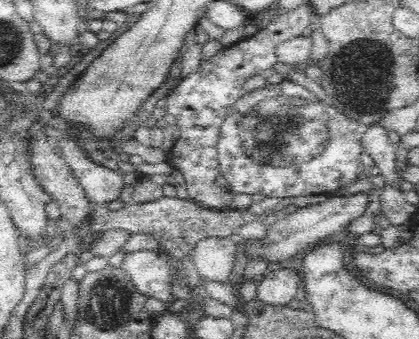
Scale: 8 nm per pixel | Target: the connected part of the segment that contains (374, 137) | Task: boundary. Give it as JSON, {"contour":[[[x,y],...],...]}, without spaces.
{"contour":[[[380,123],[370,125],[364,134],[362,145],[365,153],[370,155],[380,168],[385,184],[401,192],[400,182],[403,178],[396,165],[396,145],[389,138],[389,130]]]}

